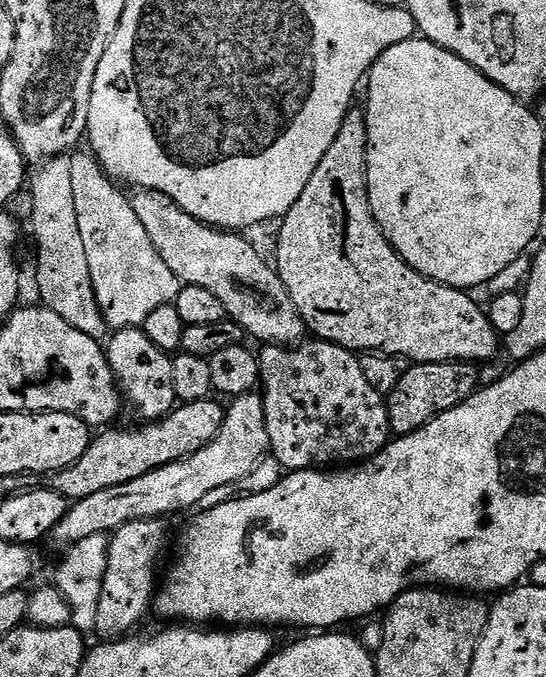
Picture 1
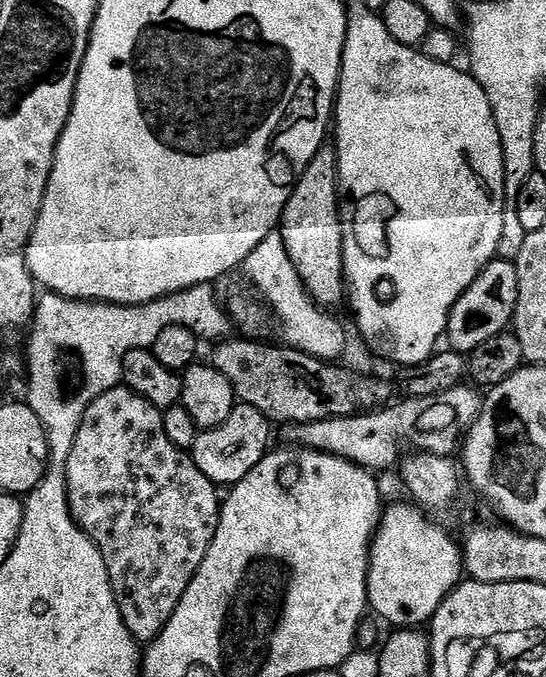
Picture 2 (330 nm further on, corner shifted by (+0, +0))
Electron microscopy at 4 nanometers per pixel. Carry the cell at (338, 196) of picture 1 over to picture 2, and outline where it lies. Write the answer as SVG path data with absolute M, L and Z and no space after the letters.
M325 146L314 154L310 166L297 180L284 214L278 225L280 237L286 242L286 254L298 270L298 278L306 286L313 300L325 310L344 304L344 225L340 222L340 175L335 147Z

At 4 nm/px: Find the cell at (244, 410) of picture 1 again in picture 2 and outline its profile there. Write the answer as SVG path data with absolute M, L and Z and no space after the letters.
M461 386L433 396L404 398L401 404L395 404L355 416L330 418L309 424L289 424L283 429L284 436L289 445L325 452L349 460L359 468L381 474L387 468L395 469L401 463L404 444L408 450L417 453L428 452L431 456L451 457L452 451L461 447L464 437L480 416L482 396L475 387Z

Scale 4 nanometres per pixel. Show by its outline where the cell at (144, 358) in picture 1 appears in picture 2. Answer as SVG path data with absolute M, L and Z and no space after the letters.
M123 386L106 390L106 394L98 397L85 410L82 426L78 426L78 438L74 438L74 450L70 450L70 458L63 469L68 479L68 501L72 517L76 520L77 526L96 543L102 554L102 562L106 562L112 589L117 602L120 603L122 622L128 627L130 634L137 642L157 640L162 634L166 622L170 622L174 610L178 610L178 606L182 602L182 594L186 594L186 586L190 586L197 570L202 566L202 558L206 558L206 550L210 550L216 537L222 507L221 497L216 497L217 485L212 484L210 478L206 478L206 474L202 474L202 470L198 470L198 466L193 462L189 453L174 446L174 442L170 442L170 438L166 438L163 411L154 407L150 402L146 402L146 398L142 398L142 394L134 394L134 390Z

